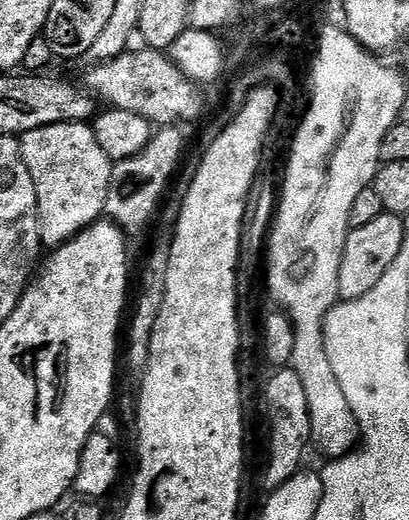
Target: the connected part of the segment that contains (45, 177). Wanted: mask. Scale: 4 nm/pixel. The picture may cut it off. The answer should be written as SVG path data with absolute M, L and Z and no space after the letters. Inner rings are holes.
M89 122L48 125L44 129L29 131L27 135L21 136L20 142L28 173L32 173L32 185L36 185L38 228L43 248L57 249L103 218L114 163L108 153L100 149L100 141L96 141L96 133Z

